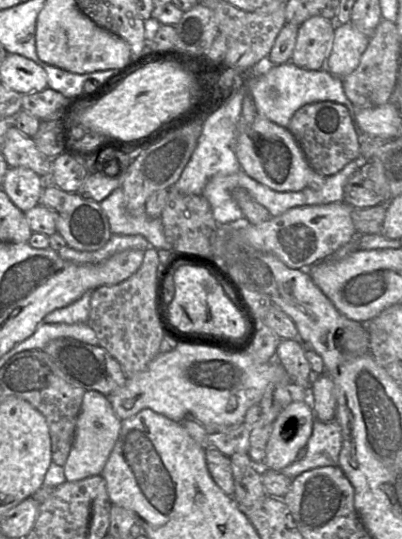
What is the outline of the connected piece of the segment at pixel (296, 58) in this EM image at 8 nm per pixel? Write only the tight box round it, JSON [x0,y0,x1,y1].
[291,16,336,70]

